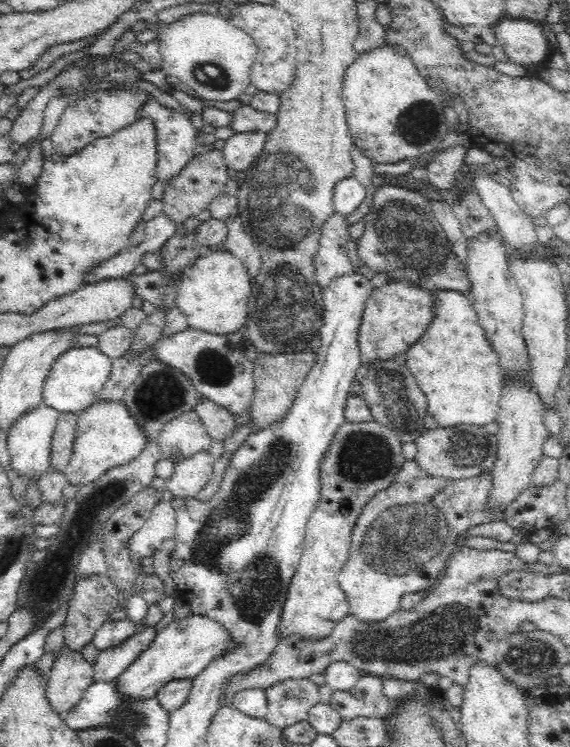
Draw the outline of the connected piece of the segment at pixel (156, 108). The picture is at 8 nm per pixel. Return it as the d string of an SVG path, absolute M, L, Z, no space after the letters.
M153 96L146 99L143 106L140 107L137 119L140 118L153 120L157 138L157 180L165 183L167 180L174 178L184 168L184 165L192 160L198 132L190 122L190 118L176 110L164 107Z

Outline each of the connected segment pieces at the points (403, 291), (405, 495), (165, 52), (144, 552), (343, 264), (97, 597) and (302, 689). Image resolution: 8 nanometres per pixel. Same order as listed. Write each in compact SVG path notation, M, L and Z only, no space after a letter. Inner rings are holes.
M392 281L382 288L374 289L366 301L358 330L361 362L370 364L374 360L392 360L398 354L405 353L434 320L434 298L436 292L401 281Z
M407 460L396 473L394 482L377 492L356 519L351 532L351 546L347 562L337 574L339 588L349 602L349 614L360 622L386 620L399 609L404 595L426 592L442 576L447 560L465 544L466 532L480 524L503 520L502 511L488 509L492 489L492 474L483 472L472 478L450 480L430 476L414 460Z
M192 13L160 30L161 69L171 79L179 79L206 101L230 102L251 83L250 69L259 54L256 41L236 28L228 18L218 14Z
M158 501L148 521L128 540L132 562L138 563L140 558L152 556L156 550L160 550L163 540L172 537L175 528L176 515L171 501Z
M334 213L321 229L318 252L312 258L314 283L324 290L337 278L354 273L346 250L349 238L344 215Z
M107 573L78 577L73 596L68 602L69 609L63 627L64 644L67 650L81 651L91 642L98 628L109 620L110 614L118 608L118 589Z
M286 679L266 690L268 710L264 719L271 726L286 729L307 721L310 709L320 703L319 685L310 679Z

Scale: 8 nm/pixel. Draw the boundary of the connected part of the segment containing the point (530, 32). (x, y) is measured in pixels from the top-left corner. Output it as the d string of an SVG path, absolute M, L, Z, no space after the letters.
M503 17L494 26L497 45L504 49L504 53L509 58L508 62L514 64L531 65L541 64L547 61L553 52L553 47L542 35L542 25L537 21L529 21L528 19L514 19Z

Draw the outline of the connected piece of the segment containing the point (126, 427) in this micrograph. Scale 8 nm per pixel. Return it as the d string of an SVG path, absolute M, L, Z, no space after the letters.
M95 401L81 411L77 418L73 451L64 473L69 484L74 486L91 483L110 468L129 463L135 456L140 455L146 443L150 443L147 434L130 416L122 402Z

